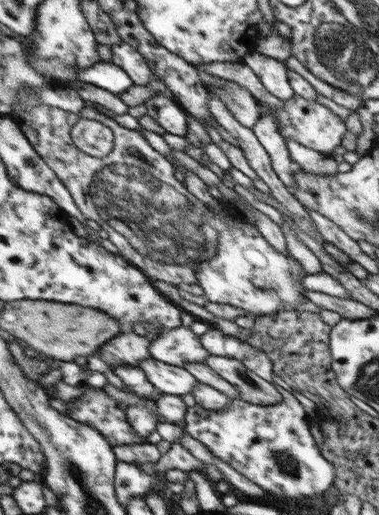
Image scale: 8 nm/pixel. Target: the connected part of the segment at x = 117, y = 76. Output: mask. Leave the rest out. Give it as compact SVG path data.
M104 61L95 63L95 65L84 68L84 70L78 70L76 78L109 90L115 95L125 92L134 85L130 76L121 67Z

